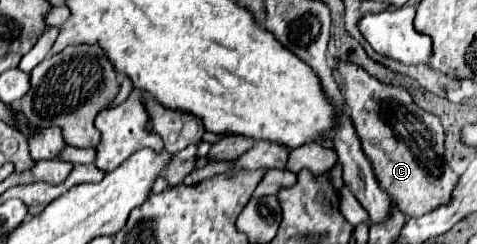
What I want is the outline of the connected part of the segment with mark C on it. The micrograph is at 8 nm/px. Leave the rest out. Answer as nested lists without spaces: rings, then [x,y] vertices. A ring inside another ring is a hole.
[[[339,62],[337,72],[345,78],[347,114],[361,140],[361,148],[371,162],[377,182],[393,204],[405,216],[423,216],[425,212],[447,204],[459,176],[443,162],[445,132],[441,120],[435,114],[421,110],[405,88],[383,84],[357,64]]]

